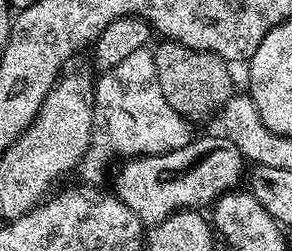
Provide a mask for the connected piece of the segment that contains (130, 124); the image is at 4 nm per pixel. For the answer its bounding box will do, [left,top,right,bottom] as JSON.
[78,48,194,184]

